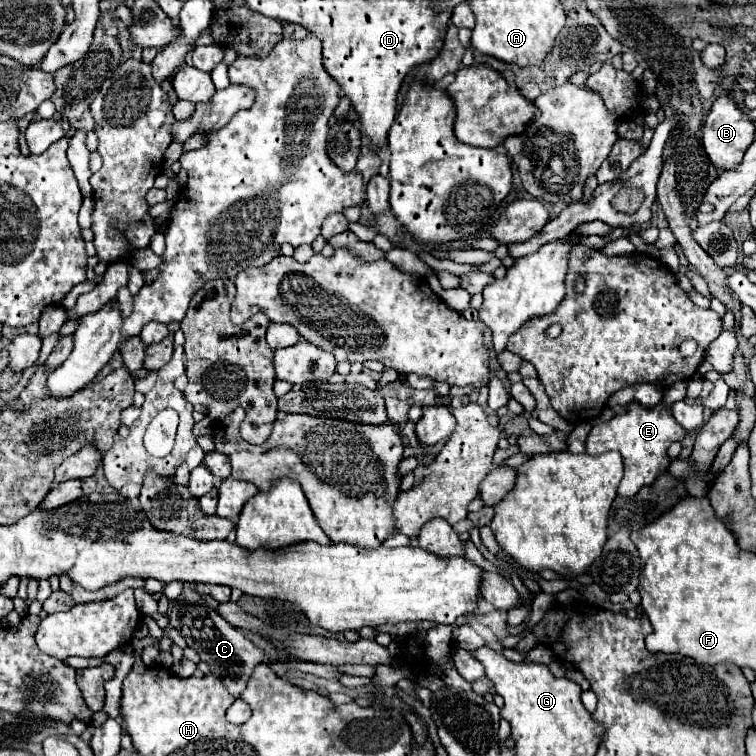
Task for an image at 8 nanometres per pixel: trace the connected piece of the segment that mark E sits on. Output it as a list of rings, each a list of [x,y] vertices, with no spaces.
[[[633,401],[627,405],[625,413],[615,415],[611,421],[593,425],[593,429],[587,435],[587,453],[589,455],[599,455],[603,451],[619,451],[623,455],[625,463],[625,475],[619,485],[619,495],[623,497],[633,497],[643,485],[653,483],[661,473],[667,471],[669,459],[667,459],[667,449],[673,441],[681,441],[687,435],[687,431],[675,421],[671,411],[659,403],[655,407],[643,407],[641,403]]]

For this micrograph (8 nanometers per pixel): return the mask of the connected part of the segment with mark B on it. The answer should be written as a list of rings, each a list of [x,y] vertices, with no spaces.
[[[723,95],[723,97],[715,99],[715,103],[705,119],[705,125],[703,125],[703,145],[705,145],[705,151],[711,159],[711,163],[721,171],[733,169],[735,165],[739,165],[739,161],[743,159],[743,155],[745,155],[747,147],[753,143],[753,139],[755,139],[755,127],[747,119],[747,113],[739,109],[737,99],[731,95]]]

